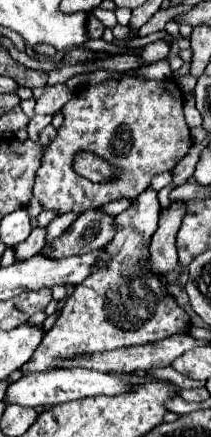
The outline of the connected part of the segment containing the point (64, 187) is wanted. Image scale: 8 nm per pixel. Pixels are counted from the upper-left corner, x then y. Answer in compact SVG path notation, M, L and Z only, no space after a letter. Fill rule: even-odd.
M125 77L121 81L105 81L99 85L85 87L75 91L75 95L65 103L61 109L65 115L63 125L57 129L57 137L45 147L41 167L37 171L33 197L39 199L43 209L55 211L57 215L63 213L83 213L93 205L107 205L109 201L121 197L137 197L151 185L151 179L163 171L171 171L193 147L193 139L189 135L189 125L183 117L183 93L173 79L163 81L149 81L139 77ZM77 153L95 153L105 159L115 169L115 179L111 183L93 183L79 175L73 169L73 161Z

